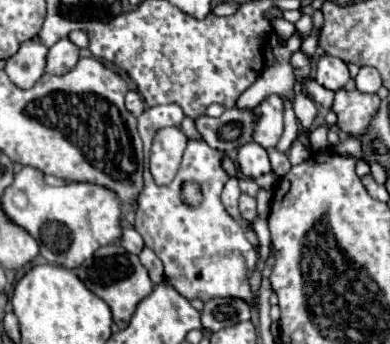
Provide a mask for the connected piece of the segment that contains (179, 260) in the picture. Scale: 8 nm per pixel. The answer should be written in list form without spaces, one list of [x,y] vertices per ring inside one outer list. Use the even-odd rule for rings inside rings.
[[[158,105],[146,109],[138,117],[138,133],[144,141],[144,189],[138,199],[136,211],[136,231],[142,235],[144,245],[150,247],[164,263],[166,281],[186,299],[210,301],[214,297],[240,297],[244,301],[252,299],[248,277],[258,261],[256,249],[244,235],[244,229],[234,221],[224,205],[220,203],[220,193],[224,183],[230,179],[222,167],[224,153],[214,151],[204,141],[188,141],[180,169],[172,183],[156,185],[148,169],[148,153],[154,133],[160,127],[180,127],[184,113],[178,105]],[[186,183],[198,183],[202,189],[202,203],[190,207],[182,201],[182,187]]]

